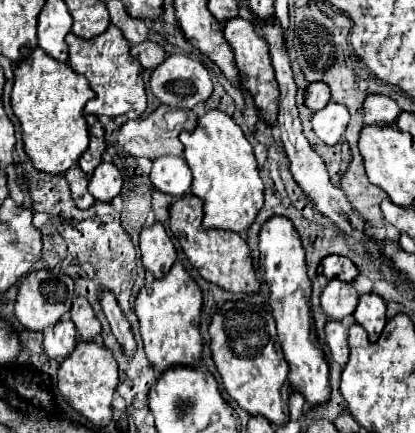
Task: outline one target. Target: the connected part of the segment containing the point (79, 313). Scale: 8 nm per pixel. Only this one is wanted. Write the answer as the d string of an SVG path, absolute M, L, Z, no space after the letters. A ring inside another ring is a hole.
M78 296L74 300L74 304L72 304L70 314L72 314L72 322L74 322L74 326L76 326L78 334L80 334L80 340L92 342L102 332L102 326L98 322L98 318L94 316L94 310L90 308L86 298Z

